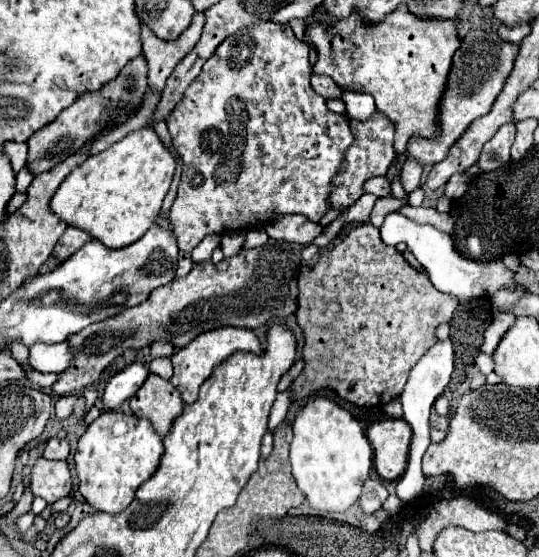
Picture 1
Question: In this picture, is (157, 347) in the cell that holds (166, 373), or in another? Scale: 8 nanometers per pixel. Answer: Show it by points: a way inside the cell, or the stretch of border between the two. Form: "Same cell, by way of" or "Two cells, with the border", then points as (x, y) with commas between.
Two cells, with the border (150, 359), (154, 360), (156, 358), (172, 357)

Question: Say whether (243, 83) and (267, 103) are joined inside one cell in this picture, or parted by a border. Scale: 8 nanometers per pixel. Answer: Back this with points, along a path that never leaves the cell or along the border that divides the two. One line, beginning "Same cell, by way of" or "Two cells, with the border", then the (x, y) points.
Same cell, by way of (253, 96)

